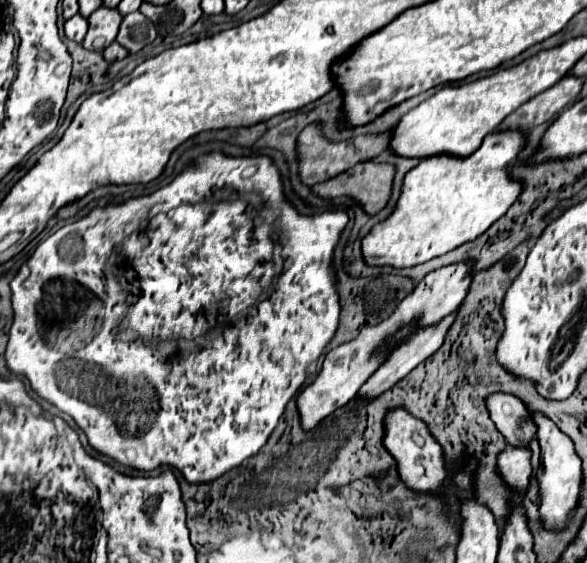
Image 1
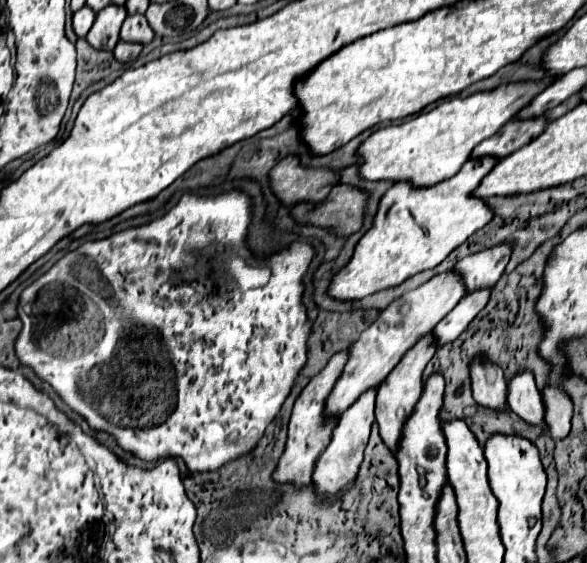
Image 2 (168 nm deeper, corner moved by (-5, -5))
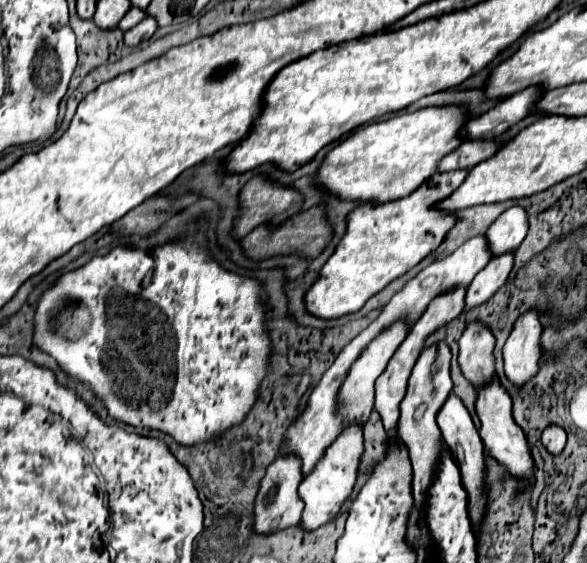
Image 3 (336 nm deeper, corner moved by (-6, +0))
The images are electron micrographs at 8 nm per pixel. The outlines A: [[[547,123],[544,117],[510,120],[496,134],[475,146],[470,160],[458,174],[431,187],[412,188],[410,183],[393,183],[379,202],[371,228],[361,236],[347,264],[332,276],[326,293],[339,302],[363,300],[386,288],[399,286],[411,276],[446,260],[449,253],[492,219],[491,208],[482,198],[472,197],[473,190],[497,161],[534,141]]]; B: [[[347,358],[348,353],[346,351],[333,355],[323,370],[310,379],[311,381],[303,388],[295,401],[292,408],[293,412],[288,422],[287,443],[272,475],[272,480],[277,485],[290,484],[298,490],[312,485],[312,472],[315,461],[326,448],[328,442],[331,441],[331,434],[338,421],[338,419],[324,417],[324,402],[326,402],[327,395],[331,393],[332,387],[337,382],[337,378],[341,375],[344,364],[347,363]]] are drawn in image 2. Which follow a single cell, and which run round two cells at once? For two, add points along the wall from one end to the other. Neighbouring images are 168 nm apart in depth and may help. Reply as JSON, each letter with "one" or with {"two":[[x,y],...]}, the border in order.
{"A":{"two":[[470,158],[490,155],[498,160]]},"B":"one"}

